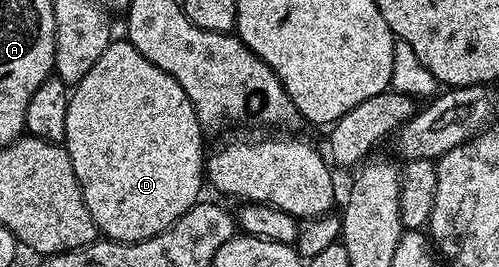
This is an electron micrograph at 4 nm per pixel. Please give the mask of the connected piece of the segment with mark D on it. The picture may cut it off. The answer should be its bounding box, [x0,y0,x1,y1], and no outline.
[64,39,204,244]

